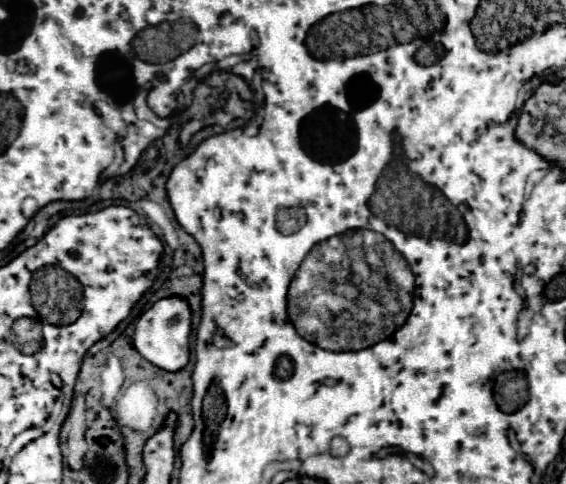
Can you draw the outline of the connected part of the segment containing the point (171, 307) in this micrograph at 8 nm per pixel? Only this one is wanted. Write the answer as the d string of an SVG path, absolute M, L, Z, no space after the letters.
M169 296L157 300L137 322L133 342L137 352L161 370L177 372L189 362L189 332L191 332L191 308L181 296Z

